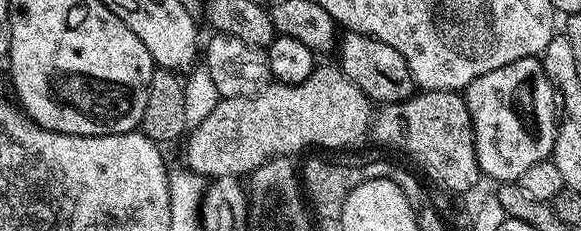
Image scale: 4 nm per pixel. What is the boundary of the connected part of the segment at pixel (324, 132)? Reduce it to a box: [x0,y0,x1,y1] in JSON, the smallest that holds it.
[187,65,374,179]

